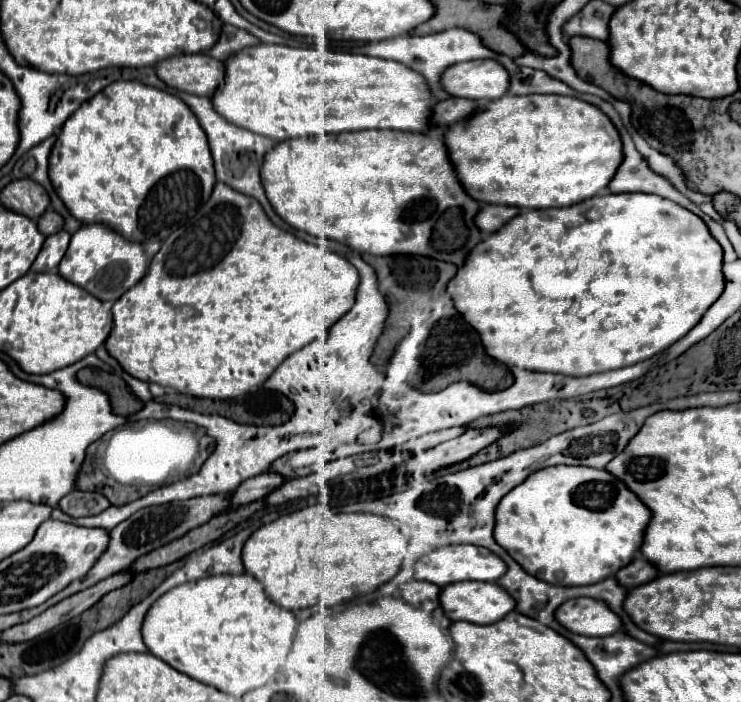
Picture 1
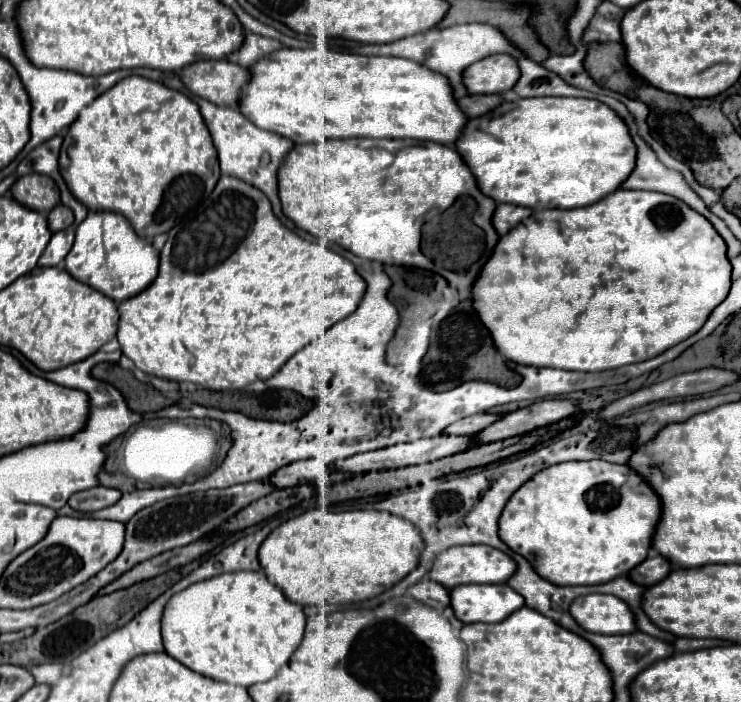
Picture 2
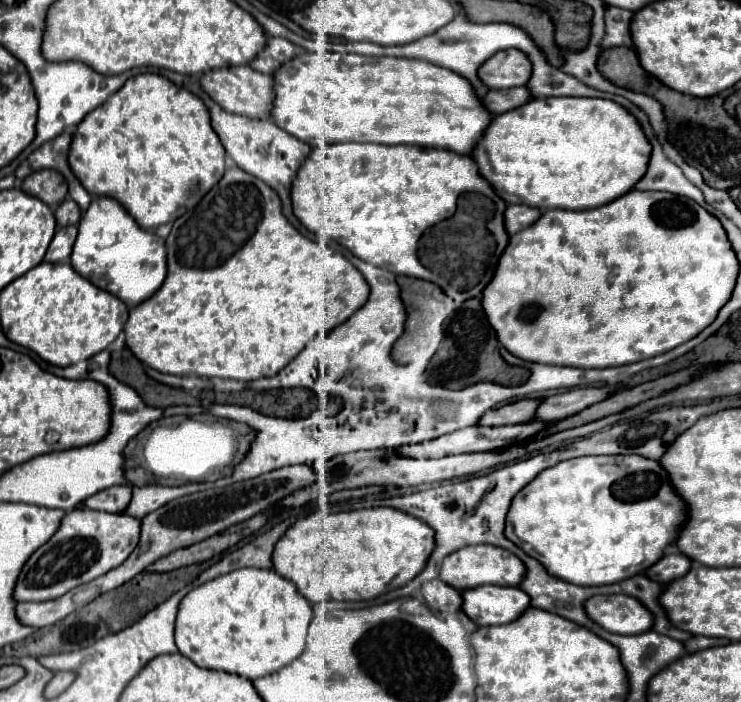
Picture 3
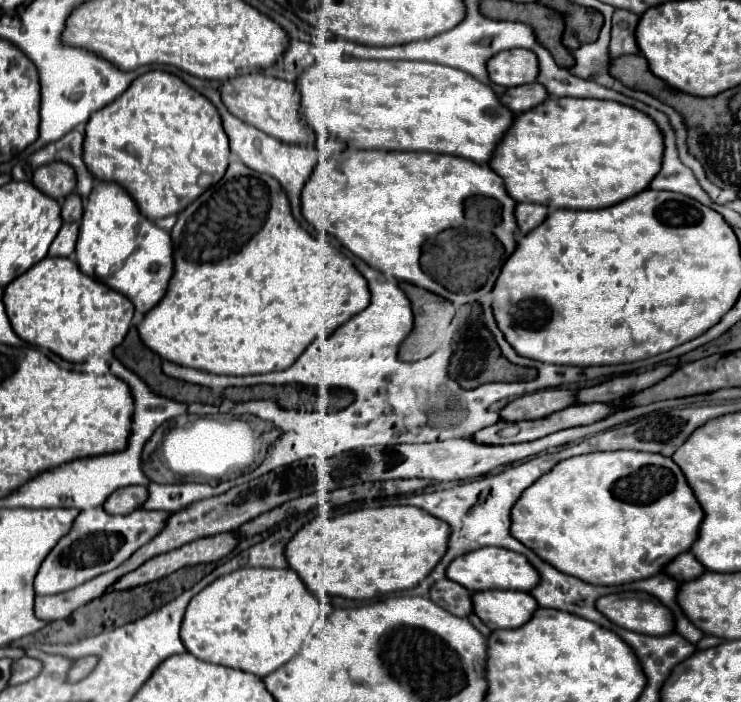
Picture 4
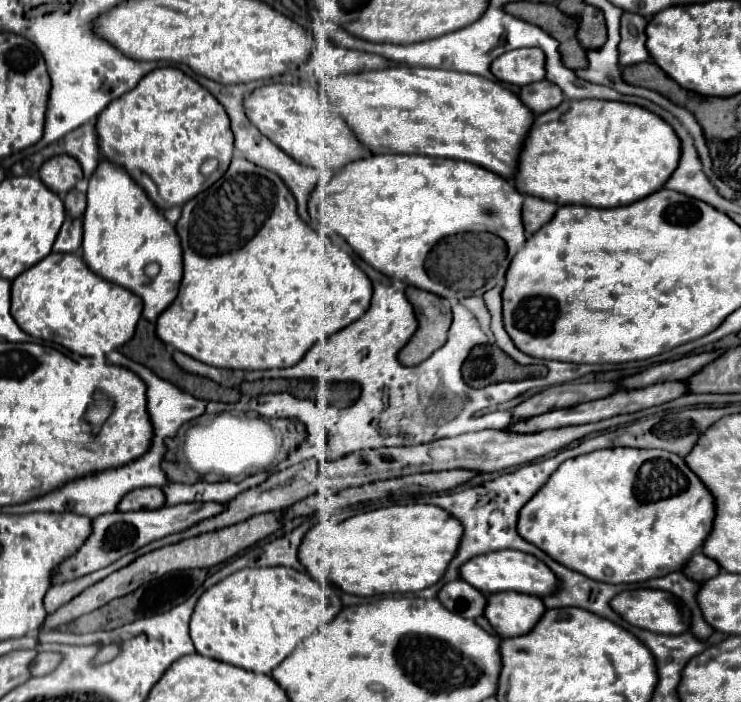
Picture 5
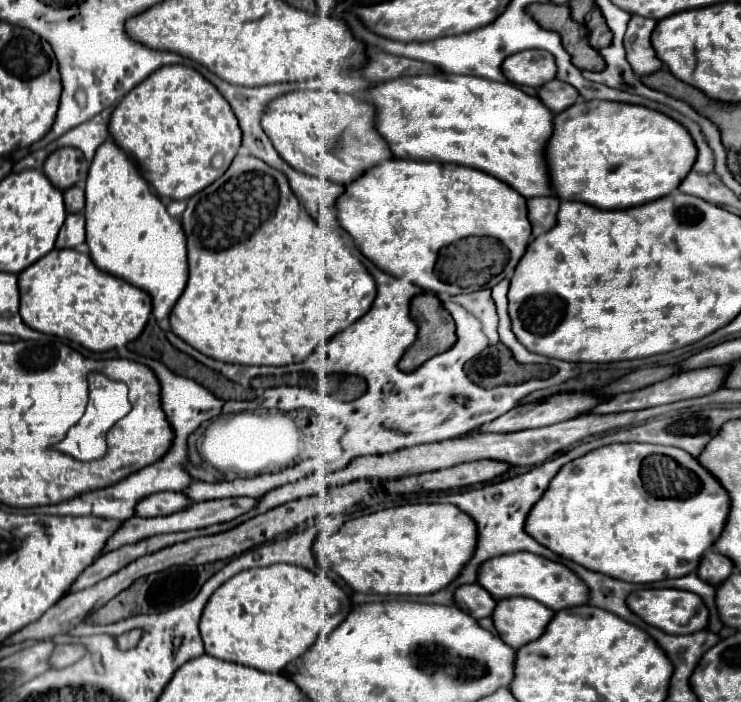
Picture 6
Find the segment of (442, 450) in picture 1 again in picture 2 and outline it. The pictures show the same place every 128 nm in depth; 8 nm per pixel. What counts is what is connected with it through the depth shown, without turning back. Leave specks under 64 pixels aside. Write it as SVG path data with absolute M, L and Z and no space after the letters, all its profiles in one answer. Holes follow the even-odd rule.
M560 398L538 400L526 408L506 414L504 420L494 422L484 432L478 432L476 442L488 444L488 442L512 438L518 434L526 434L530 430L560 422L562 418L568 418L574 412L576 412L576 400L560 400Z

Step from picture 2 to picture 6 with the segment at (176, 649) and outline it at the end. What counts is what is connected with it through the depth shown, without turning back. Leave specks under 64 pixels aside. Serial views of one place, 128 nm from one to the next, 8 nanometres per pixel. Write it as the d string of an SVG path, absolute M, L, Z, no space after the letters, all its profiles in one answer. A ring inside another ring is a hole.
M272 564L232 576L208 600L200 634L206 654L264 672L282 672L288 662L302 656L320 634L336 630L352 610L348 594L328 576L300 566Z

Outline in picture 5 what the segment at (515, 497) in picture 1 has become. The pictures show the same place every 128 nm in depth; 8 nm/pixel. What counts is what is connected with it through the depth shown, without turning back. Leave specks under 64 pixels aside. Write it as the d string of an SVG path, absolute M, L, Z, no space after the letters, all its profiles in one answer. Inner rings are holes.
M606 448L566 460L548 484L520 510L518 534L548 552L560 564L610 584L634 584L682 570L694 550L710 536L716 516L712 492L688 468L684 458L664 450Z

